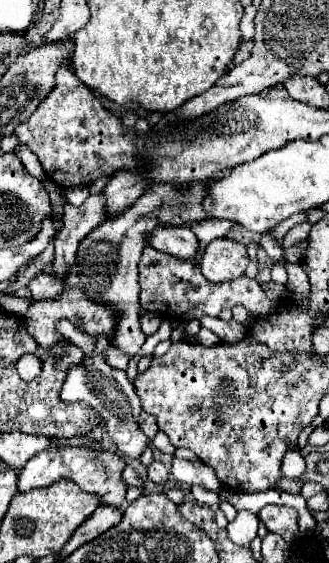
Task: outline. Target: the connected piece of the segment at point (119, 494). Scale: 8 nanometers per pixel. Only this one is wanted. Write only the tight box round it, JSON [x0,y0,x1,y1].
[17,447,127,507]

